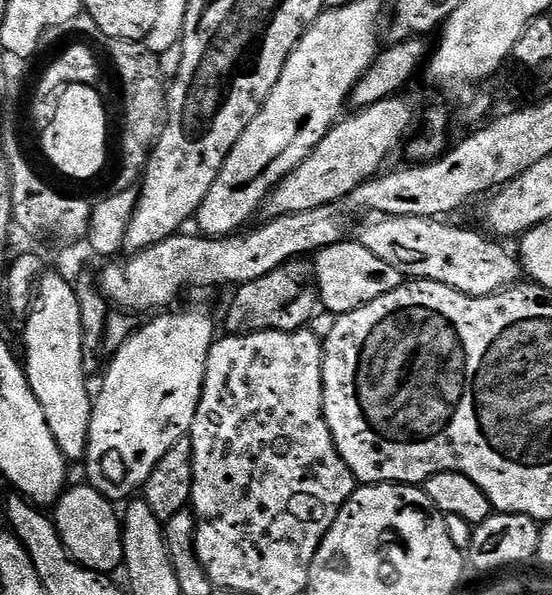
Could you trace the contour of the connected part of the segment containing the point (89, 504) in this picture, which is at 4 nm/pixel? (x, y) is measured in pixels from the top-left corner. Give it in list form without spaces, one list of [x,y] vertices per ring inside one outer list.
[[[91,484],[65,489],[54,507],[54,521],[72,559],[86,568],[111,575],[124,561],[124,532],[117,507],[102,497]]]

